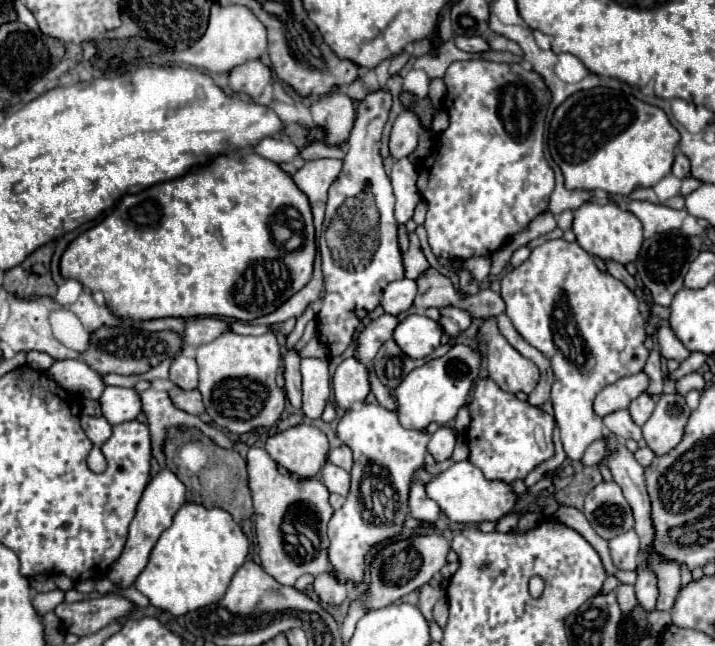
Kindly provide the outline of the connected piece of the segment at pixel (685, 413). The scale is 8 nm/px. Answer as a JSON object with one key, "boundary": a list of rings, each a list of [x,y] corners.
{"boundary":[[[662,394],[648,422],[642,426],[646,444],[654,454],[668,454],[684,436],[684,426],[688,422],[690,408],[678,394]]]}

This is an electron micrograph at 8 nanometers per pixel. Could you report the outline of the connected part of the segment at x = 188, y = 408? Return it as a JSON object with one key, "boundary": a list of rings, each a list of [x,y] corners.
{"boundary":[[[172,388],[168,392],[172,396],[172,402],[176,404],[176,408],[188,412],[188,414],[202,414],[204,412],[204,404],[202,404],[202,398],[200,398],[200,392],[198,390],[182,390],[182,388]]]}

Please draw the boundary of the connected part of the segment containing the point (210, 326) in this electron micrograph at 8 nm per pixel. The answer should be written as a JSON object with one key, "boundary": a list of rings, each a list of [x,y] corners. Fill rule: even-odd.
{"boundary":[[[194,318],[194,320],[186,322],[186,328],[180,336],[182,336],[184,344],[200,346],[200,344],[212,342],[214,338],[218,338],[226,330],[228,330],[226,320],[220,320],[220,318]]]}

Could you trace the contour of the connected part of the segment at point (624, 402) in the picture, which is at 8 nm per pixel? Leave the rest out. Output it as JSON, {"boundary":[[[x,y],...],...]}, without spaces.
{"boundary":[[[638,372],[634,376],[626,376],[624,380],[618,380],[616,384],[610,384],[596,396],[594,412],[598,416],[606,416],[610,412],[626,408],[634,398],[646,392],[648,382],[650,382],[648,376],[644,372]]]}

